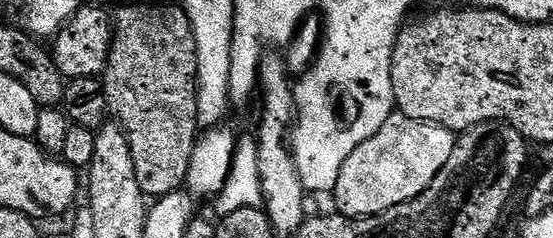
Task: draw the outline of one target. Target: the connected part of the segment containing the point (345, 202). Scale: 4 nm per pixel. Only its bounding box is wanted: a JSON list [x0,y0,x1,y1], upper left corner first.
[332,111,455,218]

